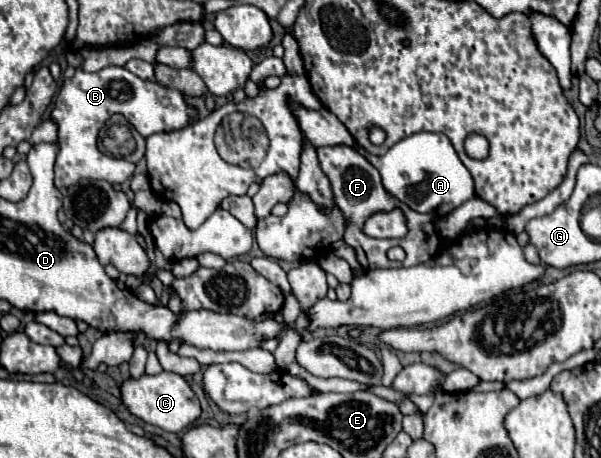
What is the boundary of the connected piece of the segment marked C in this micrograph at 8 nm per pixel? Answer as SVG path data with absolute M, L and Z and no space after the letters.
M160 372L156 376L142 376L138 380L128 380L122 386L122 402L128 410L148 424L154 424L166 432L184 432L200 418L200 402L188 382L174 372Z

